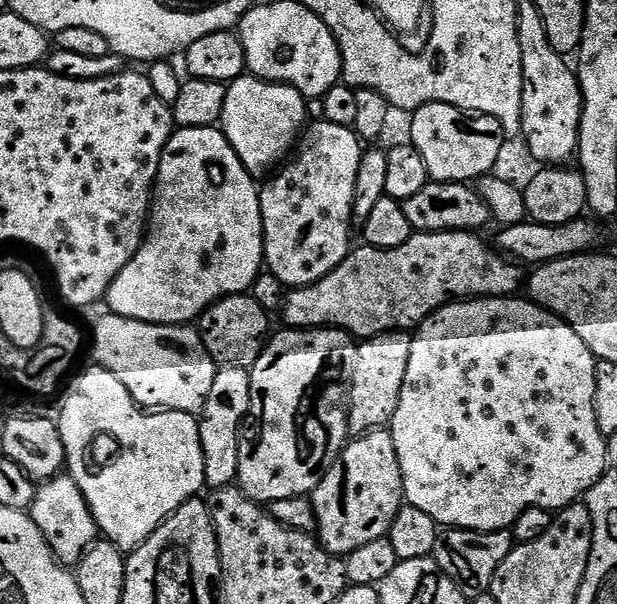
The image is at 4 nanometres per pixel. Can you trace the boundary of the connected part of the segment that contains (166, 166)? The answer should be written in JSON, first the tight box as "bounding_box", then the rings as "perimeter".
{"bounding_box":[105,126,266,326],"perimeter":[[[213,126],[175,129],[174,133],[170,135],[168,144],[162,150],[158,181],[154,183],[146,237],[142,240],[142,247],[139,248],[132,260],[128,260],[124,272],[120,272],[120,276],[116,276],[116,280],[112,280],[110,291],[105,296],[105,305],[110,305],[108,307],[109,313],[119,314],[125,318],[140,320],[141,322],[155,322],[158,326],[181,326],[201,319],[203,312],[222,298],[227,298],[233,294],[247,293],[253,287],[254,281],[258,279],[259,274],[263,273],[264,259],[266,257],[266,241],[262,235],[261,199],[259,183],[254,176],[245,170],[244,164],[241,163],[239,156],[232,148],[232,144],[226,139],[221,129]]]}

